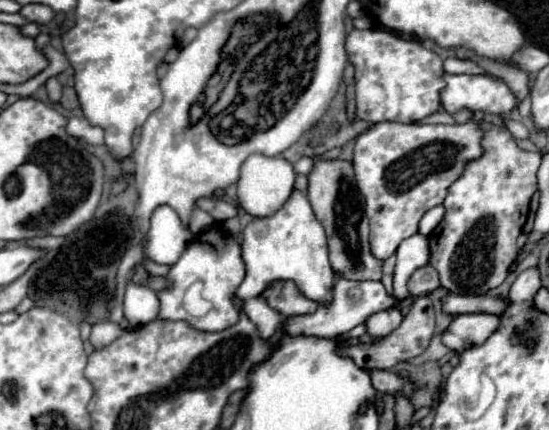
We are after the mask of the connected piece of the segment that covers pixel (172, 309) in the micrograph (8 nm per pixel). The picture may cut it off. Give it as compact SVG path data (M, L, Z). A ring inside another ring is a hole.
M213 226L211 230L199 234L191 246L181 254L181 258L171 266L167 280L169 286L157 292L157 298L161 302L159 306L159 320L187 320L191 326L205 330L205 332L219 332L235 322L239 322L239 308L233 304L233 298L237 294L237 288L241 286L245 278L245 262L241 258L241 246L235 242L235 238L227 236L219 226ZM201 280L205 284L205 296L213 302L213 310L203 318L193 318L183 310L183 294L185 290Z

